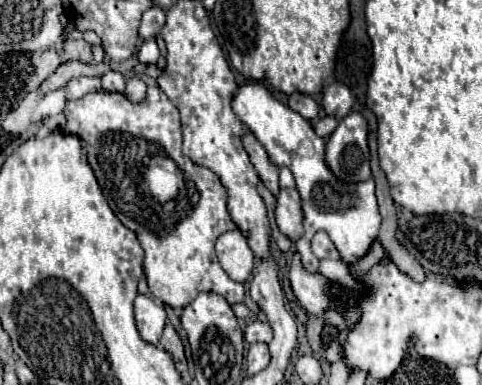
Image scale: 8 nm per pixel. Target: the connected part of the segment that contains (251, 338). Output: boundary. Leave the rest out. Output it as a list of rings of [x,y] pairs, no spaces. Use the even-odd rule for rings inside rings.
[[[249,322],[245,328],[245,340],[247,342],[271,342],[273,340],[273,328],[267,322]]]

